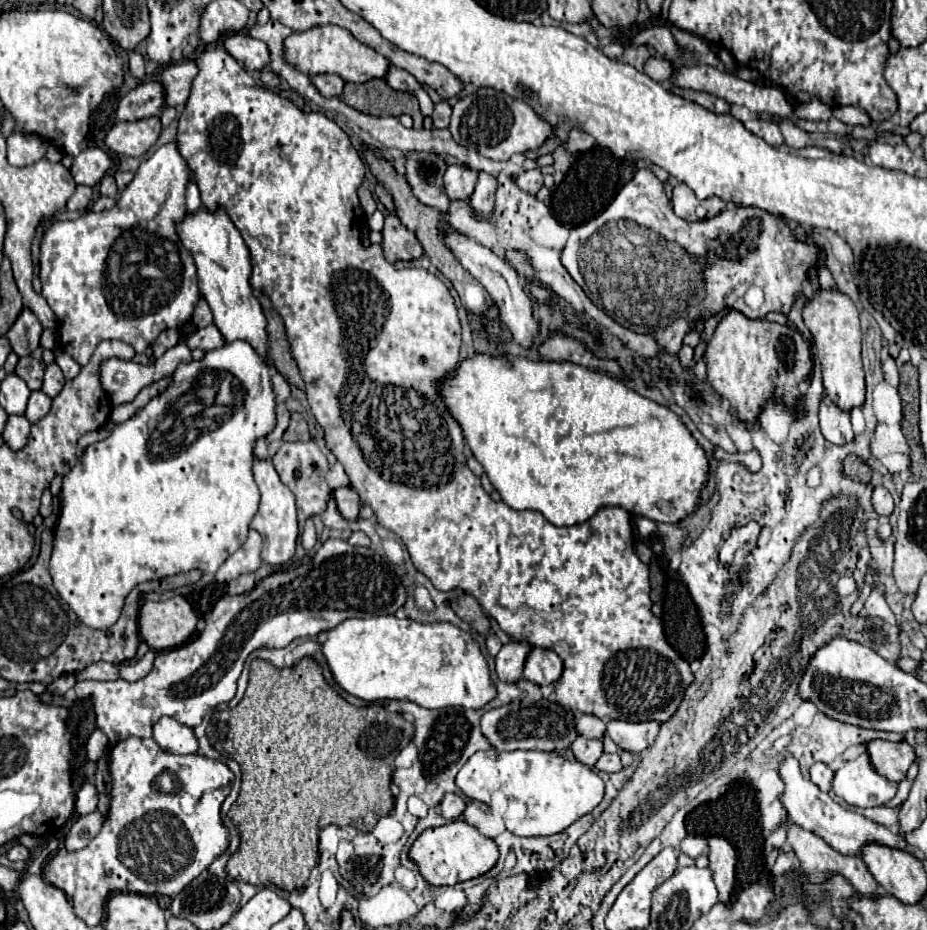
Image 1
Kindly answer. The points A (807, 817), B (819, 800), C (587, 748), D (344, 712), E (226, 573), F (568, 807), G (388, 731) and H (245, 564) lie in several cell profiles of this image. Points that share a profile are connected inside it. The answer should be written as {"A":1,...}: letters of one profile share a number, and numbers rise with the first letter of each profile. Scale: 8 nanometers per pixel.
{"A":1,"B":1,"C":2,"D":3,"E":4,"F":5,"G":3,"H":4}

